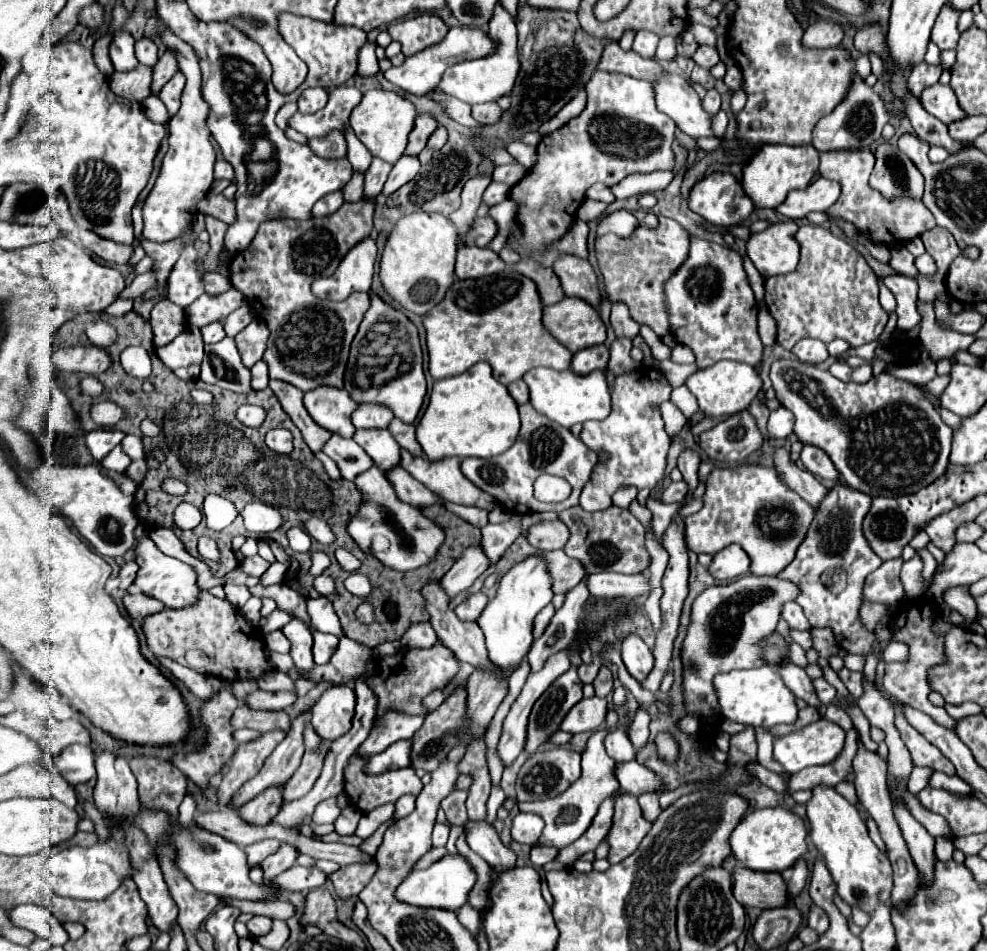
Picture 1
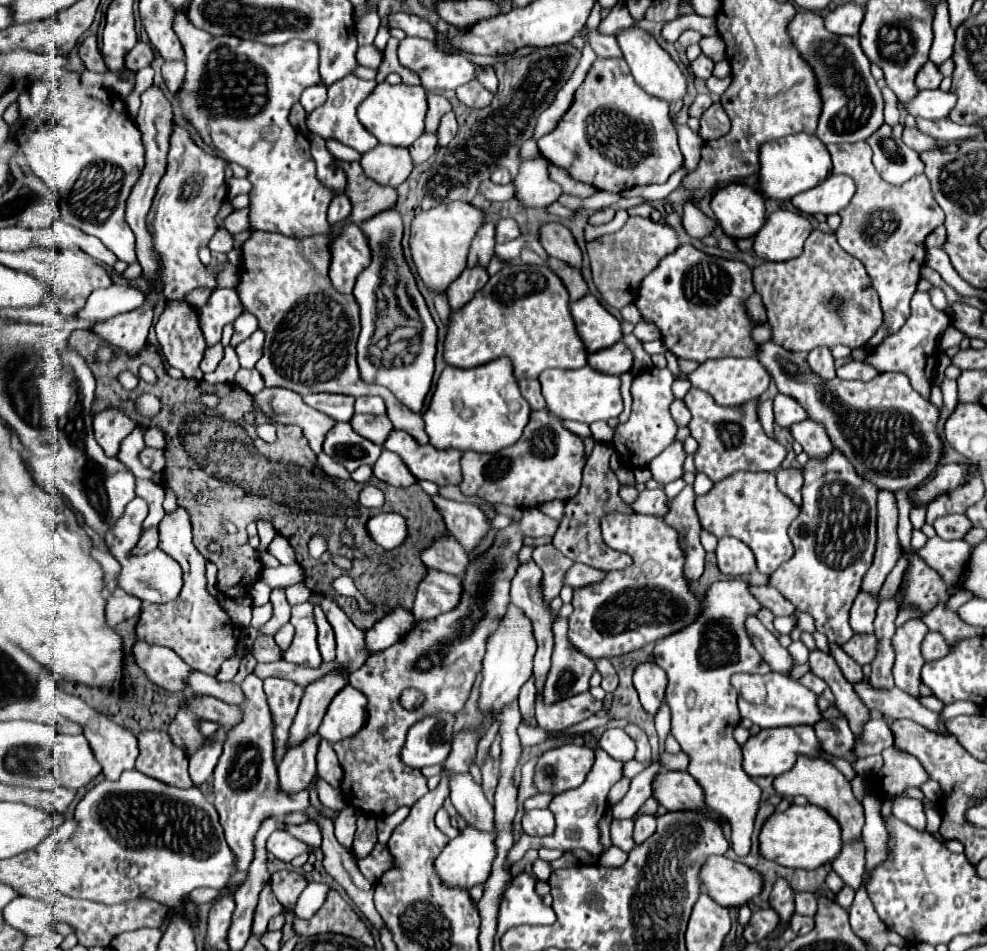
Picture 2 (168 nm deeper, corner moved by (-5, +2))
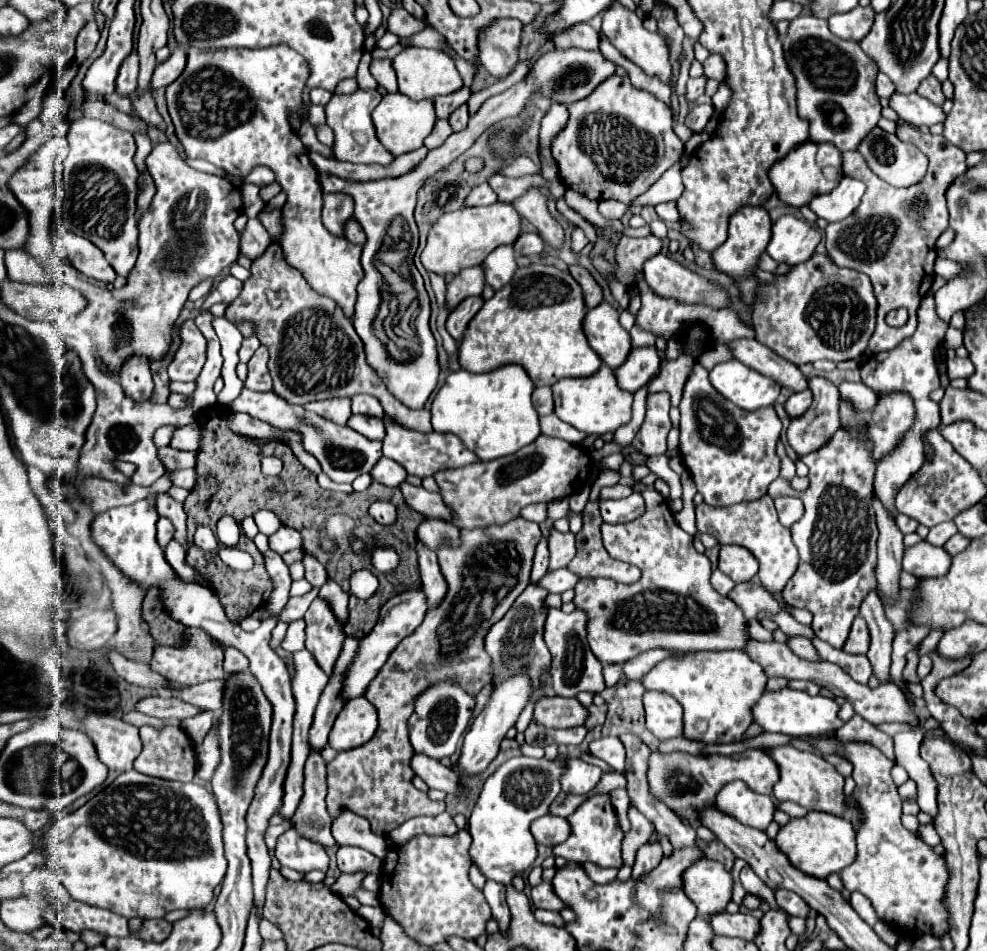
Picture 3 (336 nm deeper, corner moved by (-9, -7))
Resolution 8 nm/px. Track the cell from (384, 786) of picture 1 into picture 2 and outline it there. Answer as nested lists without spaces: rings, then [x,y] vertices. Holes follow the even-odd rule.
[[[526,508],[518,522],[496,530],[494,544],[468,562],[464,574],[464,592],[460,604],[452,612],[444,612],[432,620],[412,626],[404,640],[368,658],[364,668],[348,678],[354,688],[368,698],[368,726],[356,736],[336,742],[334,752],[344,770],[340,790],[348,806],[368,816],[390,816],[402,806],[412,806],[428,794],[426,778],[418,768],[410,768],[400,760],[400,750],[408,728],[424,714],[434,710],[460,712],[470,696],[472,684],[482,668],[488,636],[496,630],[500,616],[510,604],[510,582],[516,574],[516,546],[524,538],[554,536],[558,522],[542,514],[538,508]],[[404,690],[420,690],[424,700],[418,708],[406,710],[400,704]]]

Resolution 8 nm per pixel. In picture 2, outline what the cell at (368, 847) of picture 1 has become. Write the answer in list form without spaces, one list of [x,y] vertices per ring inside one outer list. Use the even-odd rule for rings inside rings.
[[[308,806],[304,814],[310,818],[310,822],[316,822],[322,836],[324,836],[324,868],[326,872],[346,890],[346,894],[356,902],[356,906],[362,910],[362,914],[376,926],[382,928],[382,918],[374,908],[374,884],[368,882],[360,870],[356,870],[356,862],[352,860],[352,850],[346,850],[338,844],[332,832],[330,818],[322,816],[314,806]]]

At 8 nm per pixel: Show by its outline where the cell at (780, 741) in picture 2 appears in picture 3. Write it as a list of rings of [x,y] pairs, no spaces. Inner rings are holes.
[[[748,749],[732,757],[720,757],[720,755],[702,757],[702,755],[686,755],[686,753],[662,755],[660,751],[654,751],[650,757],[648,783],[652,785],[652,793],[656,793],[656,797],[662,797],[662,801],[670,809],[684,815],[692,827],[696,827],[696,817],[692,817],[694,809],[700,809],[700,805],[714,803],[716,793],[726,783],[736,779],[746,781],[750,789],[754,789],[756,793],[770,795],[774,783],[780,779],[780,769],[764,749]]]

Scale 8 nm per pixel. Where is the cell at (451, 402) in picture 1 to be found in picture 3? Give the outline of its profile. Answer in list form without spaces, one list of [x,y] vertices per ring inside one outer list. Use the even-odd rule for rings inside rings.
[[[504,365],[500,369],[494,369],[492,373],[476,373],[476,375],[460,369],[448,375],[446,383],[432,401],[432,427],[438,433],[454,433],[456,437],[460,437],[460,441],[482,461],[512,455],[540,435],[538,413],[534,411],[530,401],[532,389],[534,385],[528,373],[520,369],[520,365]]]

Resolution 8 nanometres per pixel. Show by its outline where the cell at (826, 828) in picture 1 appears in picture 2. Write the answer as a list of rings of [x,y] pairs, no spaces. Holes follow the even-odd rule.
[[[798,756],[796,764],[792,770],[780,774],[774,778],[774,790],[782,798],[786,796],[806,796],[810,804],[816,804],[824,810],[828,810],[842,826],[842,838],[844,842],[852,842],[854,838],[862,836],[862,826],[864,826],[864,808],[862,804],[854,798],[850,782],[844,778],[840,770],[836,770],[830,762],[824,758],[808,758],[808,756]]]

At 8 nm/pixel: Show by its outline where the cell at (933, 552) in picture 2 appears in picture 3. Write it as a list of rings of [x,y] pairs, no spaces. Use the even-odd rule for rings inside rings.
[[[920,541],[914,547],[906,547],[902,567],[916,577],[944,577],[952,567],[952,555],[944,547]]]

